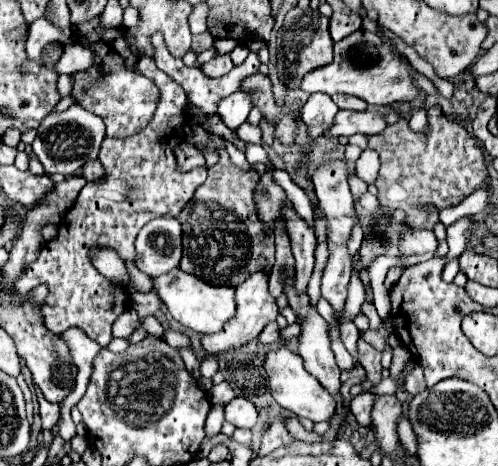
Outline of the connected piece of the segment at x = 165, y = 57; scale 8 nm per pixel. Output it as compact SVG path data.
M154 34L154 36L152 36L152 44L154 44L154 48L156 48L156 56L154 56L156 66L158 66L162 72L166 72L174 82L178 82L178 84L184 88L188 100L198 108L198 112L200 112L204 118L218 114L218 104L220 104L220 100L226 98L226 96L230 96L232 92L238 92L238 90L240 90L240 84L242 84L248 76L252 76L252 74L258 70L258 66L260 66L258 56L256 56L254 52L250 52L244 64L232 68L226 76L222 76L222 82L212 82L210 78L204 78L204 74L202 74L198 68L188 68L182 60L174 58L174 56L164 48L164 40L162 40L160 34Z

